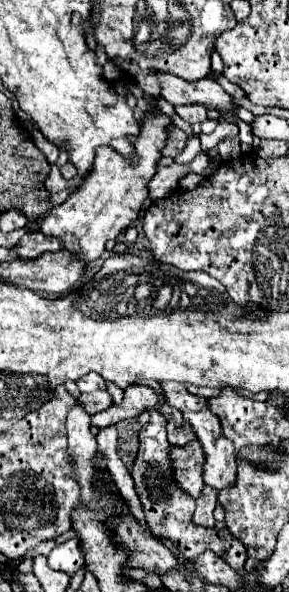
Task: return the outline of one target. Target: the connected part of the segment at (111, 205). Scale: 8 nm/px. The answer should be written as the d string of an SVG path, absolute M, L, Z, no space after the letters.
M154 108L154 114L146 112L146 118L142 120L140 136L132 140L138 154L136 166L132 166L126 158L122 158L110 146L100 146L96 150L94 168L88 174L88 178L84 178L82 186L76 192L72 192L60 206L54 206L50 214L44 214L38 230L44 236L58 238L64 250L68 250L70 254L76 254L82 264L90 264L98 260L108 240L114 240L128 226L136 224L142 202L148 198L148 182L156 174L156 166L162 156L160 150L166 144L168 124L170 124L170 118L162 114L158 108Z

